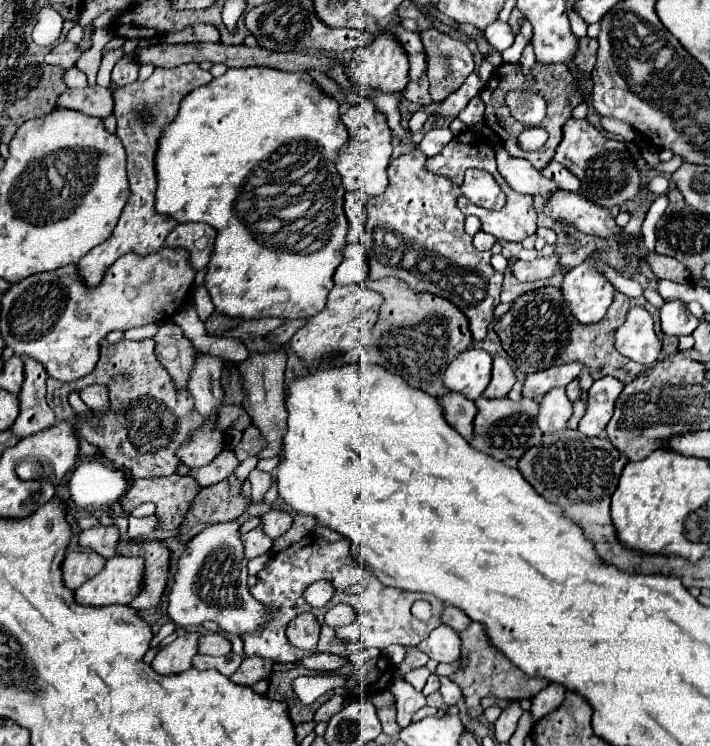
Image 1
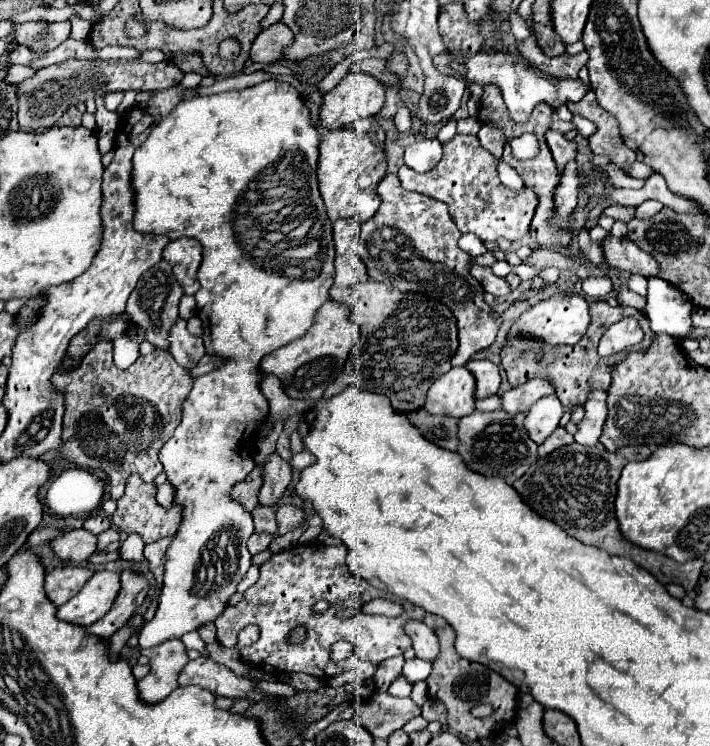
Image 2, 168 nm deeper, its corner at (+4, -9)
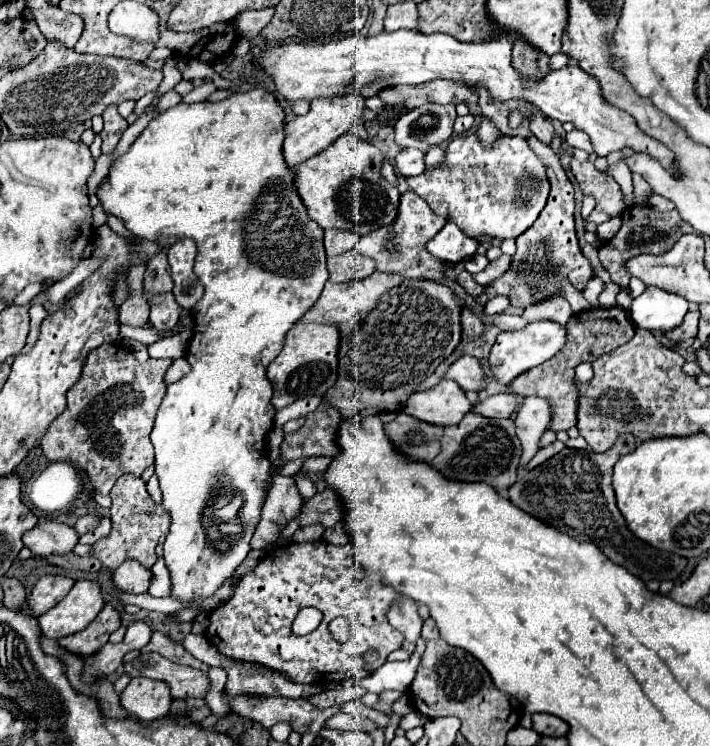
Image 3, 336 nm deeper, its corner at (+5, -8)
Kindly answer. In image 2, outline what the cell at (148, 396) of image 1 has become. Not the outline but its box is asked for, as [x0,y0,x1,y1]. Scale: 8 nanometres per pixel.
[53,340,193,500]

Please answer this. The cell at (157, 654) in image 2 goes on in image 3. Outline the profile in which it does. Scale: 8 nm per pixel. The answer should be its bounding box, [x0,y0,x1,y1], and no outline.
[120,677,172,721]

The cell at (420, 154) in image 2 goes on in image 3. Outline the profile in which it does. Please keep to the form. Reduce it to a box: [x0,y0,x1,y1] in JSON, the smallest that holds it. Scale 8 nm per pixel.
[394,149,426,175]

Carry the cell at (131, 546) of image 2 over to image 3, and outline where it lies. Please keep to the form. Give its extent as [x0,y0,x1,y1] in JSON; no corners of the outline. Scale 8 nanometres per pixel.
[114,559,150,593]

